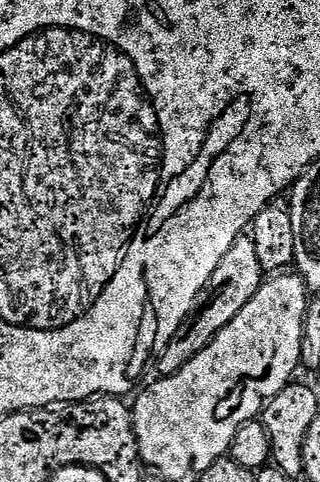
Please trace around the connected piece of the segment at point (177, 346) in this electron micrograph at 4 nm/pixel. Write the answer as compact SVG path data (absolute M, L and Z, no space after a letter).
M243 235L233 244L231 251L223 257L223 263L215 271L211 282L211 292L208 294L209 302L205 306L203 306L204 304L200 306L201 314L199 314L199 309L196 316L188 322L190 325L184 326L185 333L179 334L166 349L164 346L160 350L155 361L155 369L158 369L158 374L161 377L175 375L186 363L195 359L197 353L203 352L217 338L219 331L223 331L223 327L227 327L231 323L231 319L235 319L235 315L239 315L239 311L243 311L243 307L247 307L249 300L259 291L262 280L261 264L259 255L255 251L253 238Z

